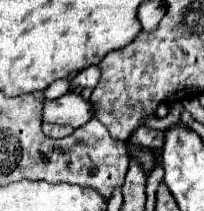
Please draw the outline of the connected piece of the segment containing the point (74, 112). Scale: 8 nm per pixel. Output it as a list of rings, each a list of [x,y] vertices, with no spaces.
[[[67,93],[55,101],[43,103],[43,121],[47,123],[61,123],[79,129],[93,117],[93,103],[77,93]]]

